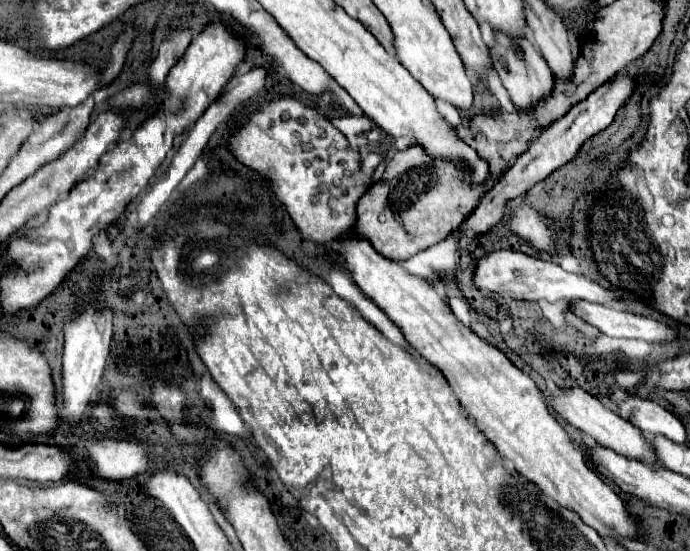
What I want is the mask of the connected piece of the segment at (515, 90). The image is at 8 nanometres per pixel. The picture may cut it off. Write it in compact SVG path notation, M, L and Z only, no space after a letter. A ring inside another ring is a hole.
M494 33L494 45L490 47L490 53L494 53L492 63L512 99L512 103L518 109L530 109L532 103L544 99L552 91L554 77L544 61L544 57L540 57L540 51L536 49L536 45L532 41L528 41L526 37L524 37L524 41L520 41L520 49L522 49L520 57L516 57L516 53L512 53L510 45L512 45L512 41L508 41L508 37L504 37L504 33Z

